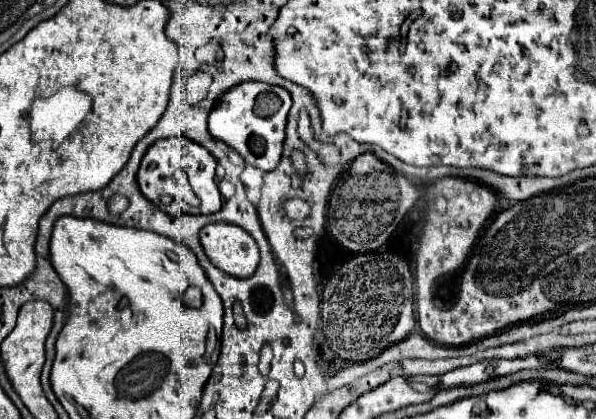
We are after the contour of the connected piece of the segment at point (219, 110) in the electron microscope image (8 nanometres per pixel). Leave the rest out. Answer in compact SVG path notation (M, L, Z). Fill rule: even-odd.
M247 81L241 83L233 89L229 89L225 95L221 95L211 113L209 113L209 133L227 143L231 149L235 149L247 165L259 167L263 171L273 171L281 159L281 149L283 149L283 139L285 139L285 125L287 125L287 113L291 109L291 95L289 91L285 91L283 87L275 87L275 85L267 85L267 83L257 83L257 81ZM263 93L273 93L279 97L281 105L277 107L277 111L273 115L255 115L255 105L259 95Z

